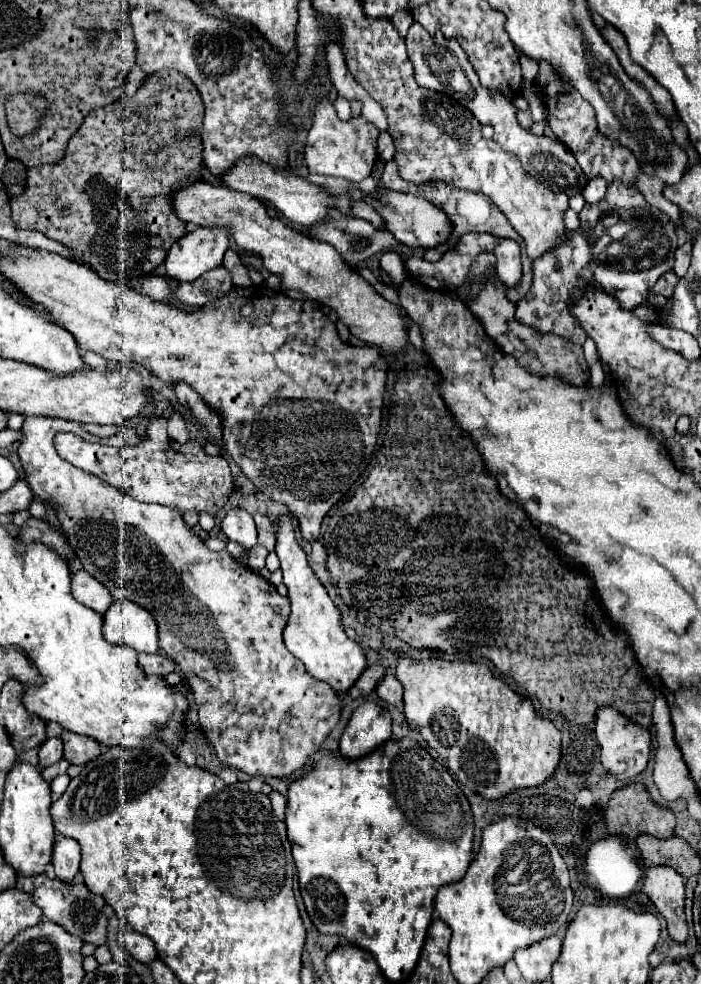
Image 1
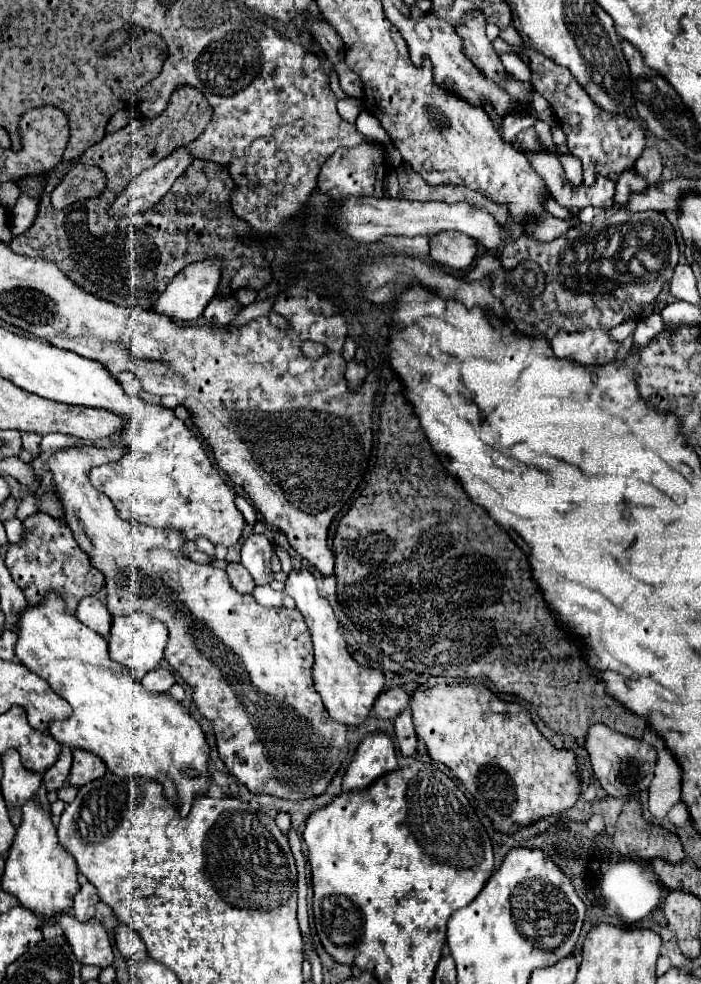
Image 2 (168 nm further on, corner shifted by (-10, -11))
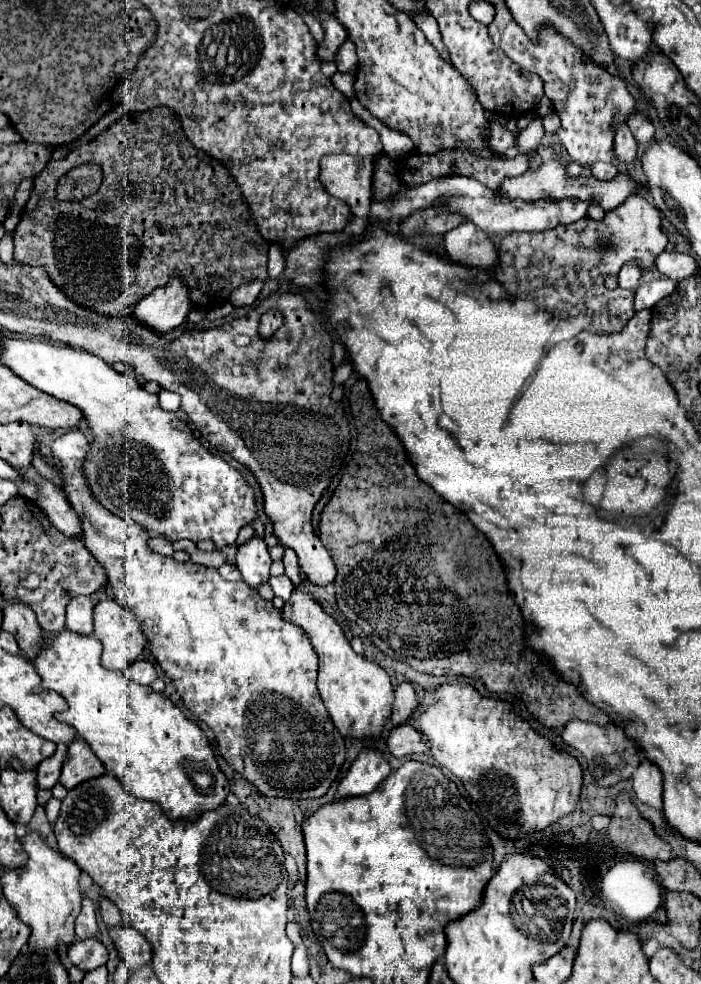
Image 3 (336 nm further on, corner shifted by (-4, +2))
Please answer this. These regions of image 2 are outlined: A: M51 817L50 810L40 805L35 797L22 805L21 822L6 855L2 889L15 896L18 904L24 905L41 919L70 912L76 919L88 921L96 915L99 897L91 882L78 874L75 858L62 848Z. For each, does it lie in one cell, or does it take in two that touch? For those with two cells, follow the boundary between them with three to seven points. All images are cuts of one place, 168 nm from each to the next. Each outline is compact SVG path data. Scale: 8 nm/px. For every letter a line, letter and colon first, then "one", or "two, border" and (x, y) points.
A: two, border (79, 875), (77, 877), (78, 887), (69, 909), (70, 911)

